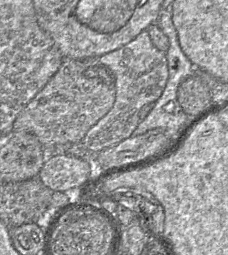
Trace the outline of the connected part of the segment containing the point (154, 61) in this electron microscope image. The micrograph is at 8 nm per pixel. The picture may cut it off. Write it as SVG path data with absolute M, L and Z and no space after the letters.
M147 30L141 31L133 40L131 40L130 42L125 44L124 46L122 46L122 47L120 47L120 48L118 48L118 49L116 49L114 51L108 52L108 53L106 53L104 55L101 55L100 57L90 57L90 58L97 58L98 61L102 65L106 66L111 71L111 73L114 76L115 86L116 86L116 96L115 96L115 101L114 101L113 107L111 108L111 110L104 117L102 117L94 126L92 126L88 130L88 132L86 133L85 137L82 140L82 144L88 150L90 150L92 152L99 153L100 151L102 151L102 150L104 150L106 148L115 146L118 143L120 143L121 141L123 141L123 140L125 140L125 139L127 139L127 138L132 136L132 133L137 128L138 124L141 122L140 121L140 110L144 106L146 106L146 105L148 105L150 103L155 103L160 98L161 94L163 93L163 90L164 90L164 88L166 86L167 79L168 79L168 67L167 67L166 53L160 51L159 49L157 49L153 45Z

